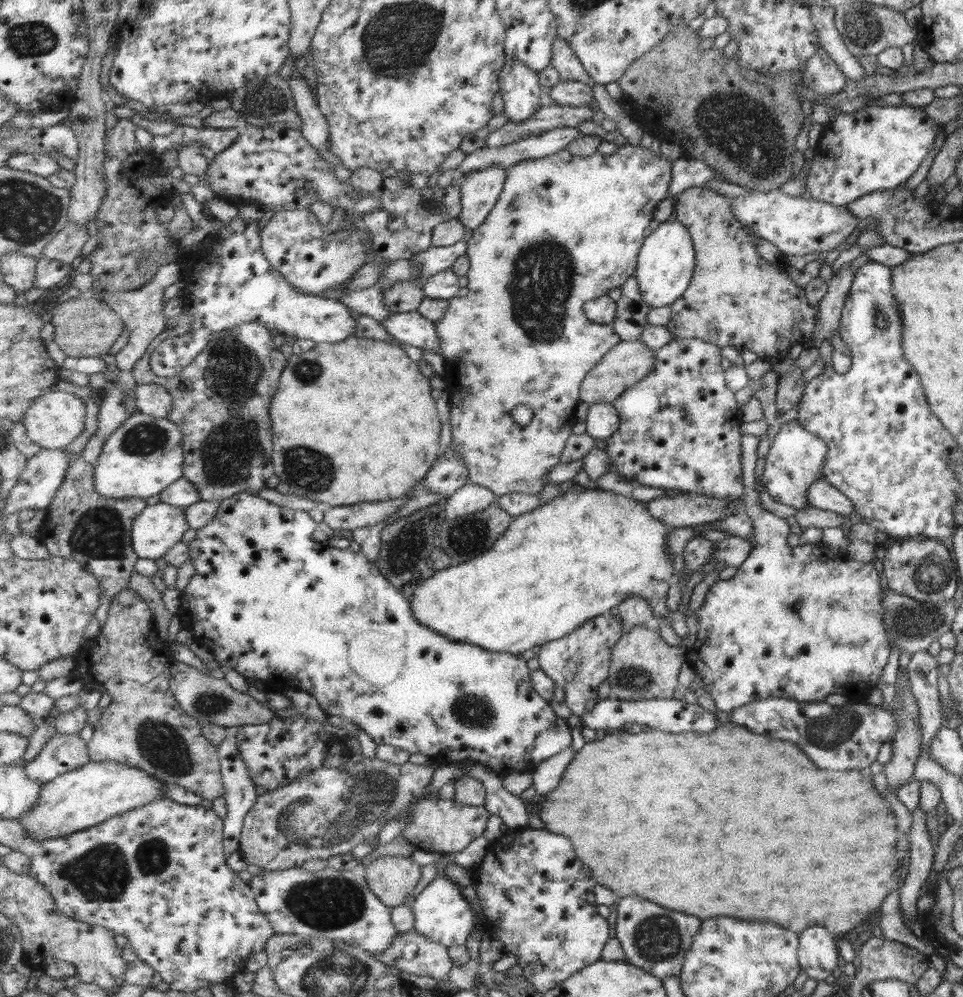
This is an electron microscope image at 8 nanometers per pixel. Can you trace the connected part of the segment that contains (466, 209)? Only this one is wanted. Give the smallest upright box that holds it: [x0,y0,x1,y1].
[453,166,507,231]

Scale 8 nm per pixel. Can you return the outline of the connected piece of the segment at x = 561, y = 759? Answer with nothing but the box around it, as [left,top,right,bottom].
[532,747,576,799]

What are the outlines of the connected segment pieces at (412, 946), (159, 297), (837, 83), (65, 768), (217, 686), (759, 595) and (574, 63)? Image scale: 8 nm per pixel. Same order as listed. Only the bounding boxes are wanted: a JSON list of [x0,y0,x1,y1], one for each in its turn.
[[372,930,455,981],[103,263,183,372],[802,47,846,96],[25,733,91,782],[170,660,277,729],[689,434,889,715],[552,37,592,82]]

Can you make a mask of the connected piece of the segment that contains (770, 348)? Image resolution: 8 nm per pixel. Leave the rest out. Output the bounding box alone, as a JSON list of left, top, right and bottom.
[666,186,816,358]

